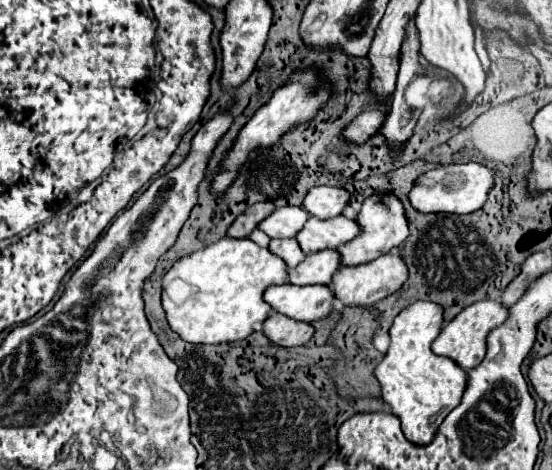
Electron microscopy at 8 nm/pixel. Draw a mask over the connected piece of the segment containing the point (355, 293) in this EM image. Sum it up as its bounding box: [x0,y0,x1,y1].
[330,254,408,308]

